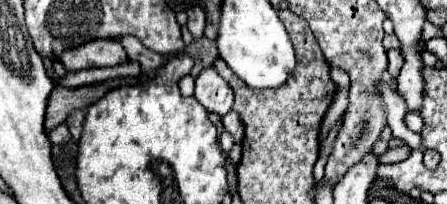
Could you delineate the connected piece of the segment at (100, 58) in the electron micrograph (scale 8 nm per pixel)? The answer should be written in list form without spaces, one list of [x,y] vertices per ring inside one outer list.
[[[94,39],[62,51],[58,59],[68,71],[80,71],[90,67],[114,67],[128,61],[128,55],[116,39]]]

